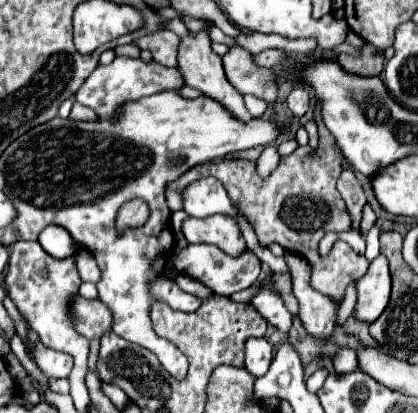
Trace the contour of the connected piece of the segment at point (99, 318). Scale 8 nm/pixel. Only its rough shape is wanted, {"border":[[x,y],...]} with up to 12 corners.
{"border":[[79,294],[71,300],[75,330],[87,340],[111,330],[109,308]]}

